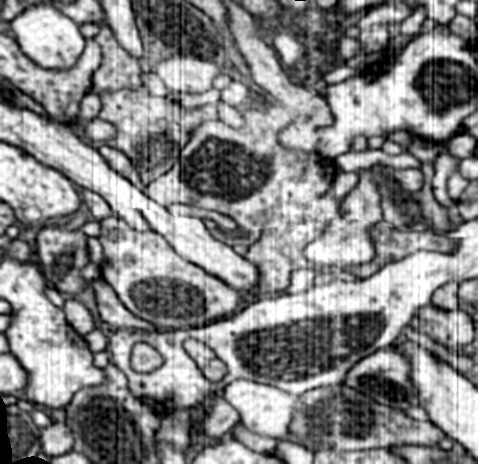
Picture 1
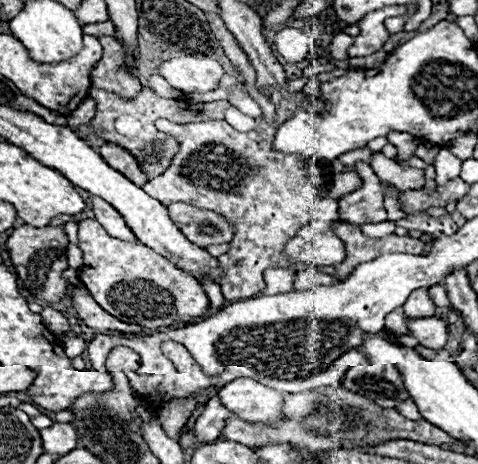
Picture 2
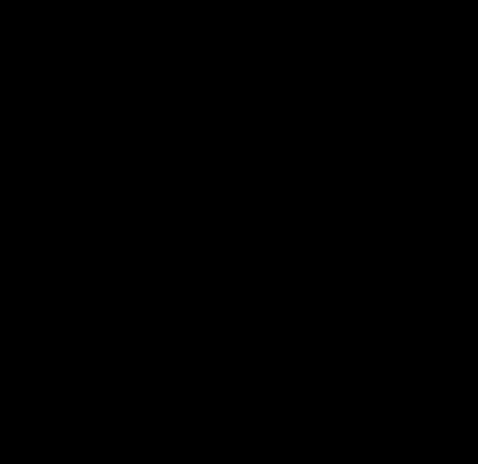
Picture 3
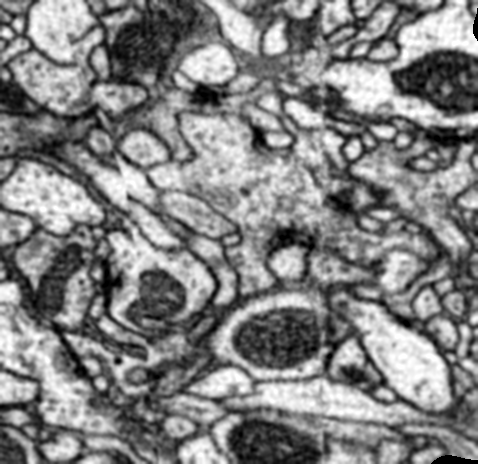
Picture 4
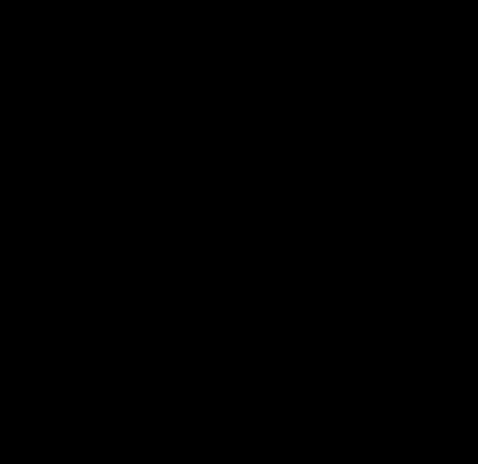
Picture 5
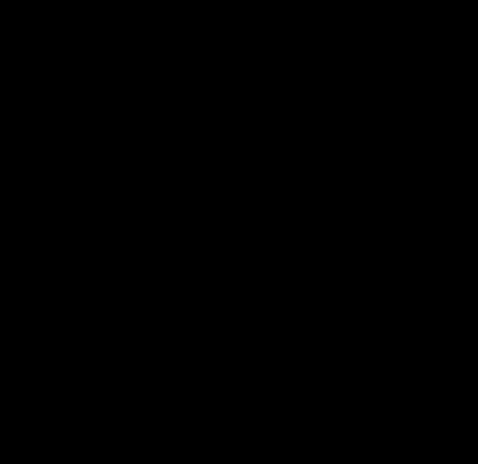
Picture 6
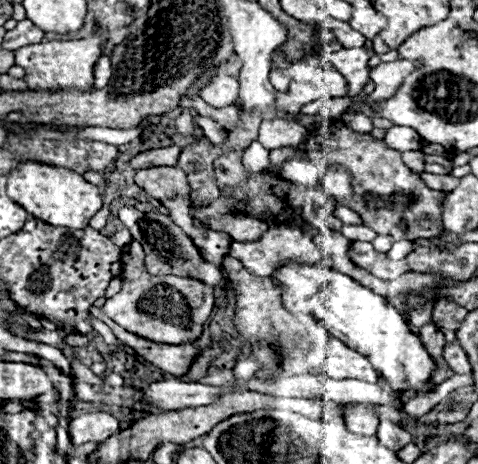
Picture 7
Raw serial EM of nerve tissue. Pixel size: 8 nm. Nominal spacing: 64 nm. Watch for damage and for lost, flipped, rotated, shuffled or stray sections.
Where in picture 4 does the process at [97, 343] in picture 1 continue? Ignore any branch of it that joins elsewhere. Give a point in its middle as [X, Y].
[91, 366]

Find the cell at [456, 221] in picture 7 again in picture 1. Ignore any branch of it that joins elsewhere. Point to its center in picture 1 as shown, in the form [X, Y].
[476, 199]

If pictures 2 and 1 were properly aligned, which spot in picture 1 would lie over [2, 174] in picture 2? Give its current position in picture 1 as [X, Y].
[1, 174]

